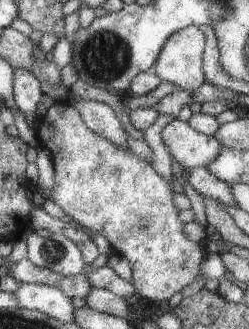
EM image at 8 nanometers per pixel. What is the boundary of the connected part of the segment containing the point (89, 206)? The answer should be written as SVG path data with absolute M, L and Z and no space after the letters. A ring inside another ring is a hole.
M66 100L50 106L42 124L37 125L38 139L51 153L51 159L55 168L54 187L50 190L50 200L58 205L64 213L70 215L84 229L89 229L92 234L106 237L112 245L112 249L120 255L124 255L133 269L132 283L135 286L137 297L160 305L170 301L178 291L182 291L187 285L192 285L200 277L200 263L206 256L206 251L200 241L191 241L184 234L184 224L176 205L174 205L174 191L172 183L168 183L164 177L156 173L154 167L138 159L130 149L118 147L116 143L108 141L100 133L95 133L87 125L76 109Z

